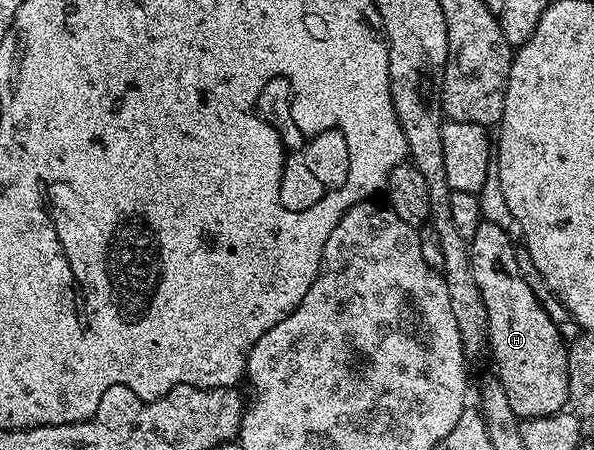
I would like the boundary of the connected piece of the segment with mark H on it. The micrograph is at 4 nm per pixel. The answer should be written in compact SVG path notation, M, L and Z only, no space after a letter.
M481 219L478 230L474 230L468 245L470 250L470 266L474 266L474 282L478 282L478 290L482 290L482 302L486 302L488 315L488 342L490 356L496 359L495 375L500 377L506 390L506 398L510 398L510 406L514 414L523 419L549 416L561 411L568 402L568 371L566 370L565 337L560 337L552 316L540 305L534 289L528 285L524 272L520 269L520 260L516 257L516 248L512 245L509 229Z

